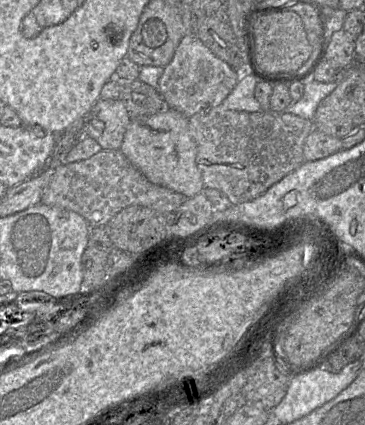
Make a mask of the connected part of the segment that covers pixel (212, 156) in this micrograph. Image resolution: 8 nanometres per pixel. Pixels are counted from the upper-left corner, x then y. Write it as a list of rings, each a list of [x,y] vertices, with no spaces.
[[[221,104],[189,118],[190,135],[196,143],[196,164],[204,188],[223,192],[232,204],[255,199],[297,169],[305,161],[305,139],[314,129],[313,120],[291,113],[237,111]]]

